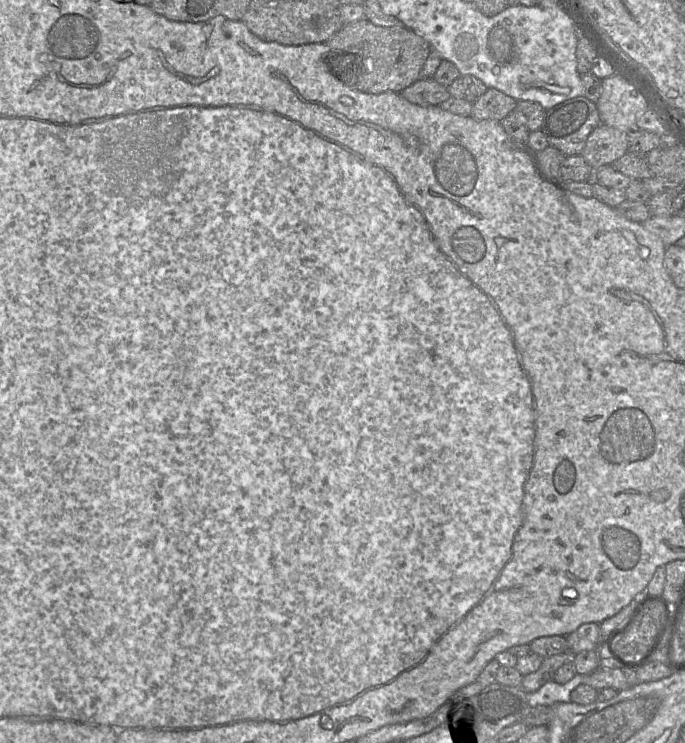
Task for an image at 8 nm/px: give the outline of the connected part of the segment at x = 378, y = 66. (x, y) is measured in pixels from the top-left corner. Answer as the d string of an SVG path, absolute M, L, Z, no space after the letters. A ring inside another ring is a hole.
M366 18L345 24L324 43L331 50L343 53L332 56L338 59L339 68L341 67L340 71L336 72L336 76L355 89L371 94L400 93L412 85L419 80L421 69L433 52L430 44L413 30L405 26L377 26ZM345 69L347 69L346 74Z

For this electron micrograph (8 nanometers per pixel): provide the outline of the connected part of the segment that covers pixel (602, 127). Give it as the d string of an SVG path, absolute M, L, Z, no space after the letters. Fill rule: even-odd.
M600 123L586 140L581 153L595 170L612 165L628 152L628 132Z

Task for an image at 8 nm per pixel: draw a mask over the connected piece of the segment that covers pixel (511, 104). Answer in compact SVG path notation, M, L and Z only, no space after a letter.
M489 88L474 103L469 116L475 120L502 121L517 105L517 100L505 93Z

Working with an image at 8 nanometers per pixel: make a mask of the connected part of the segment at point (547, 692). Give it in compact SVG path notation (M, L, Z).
M577 673L564 684L558 684L550 679L537 691L526 693L527 707L538 705L553 706L561 702L571 702L570 694L572 690L583 681L584 675Z

